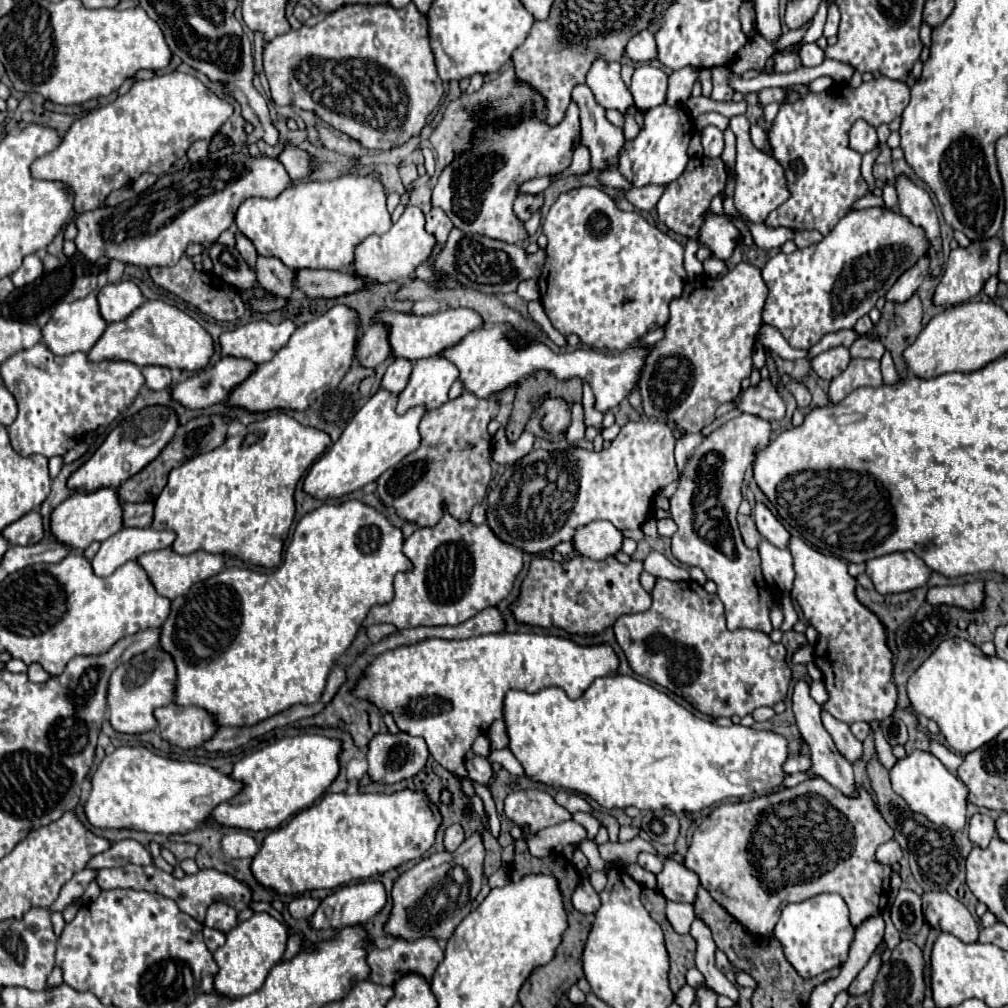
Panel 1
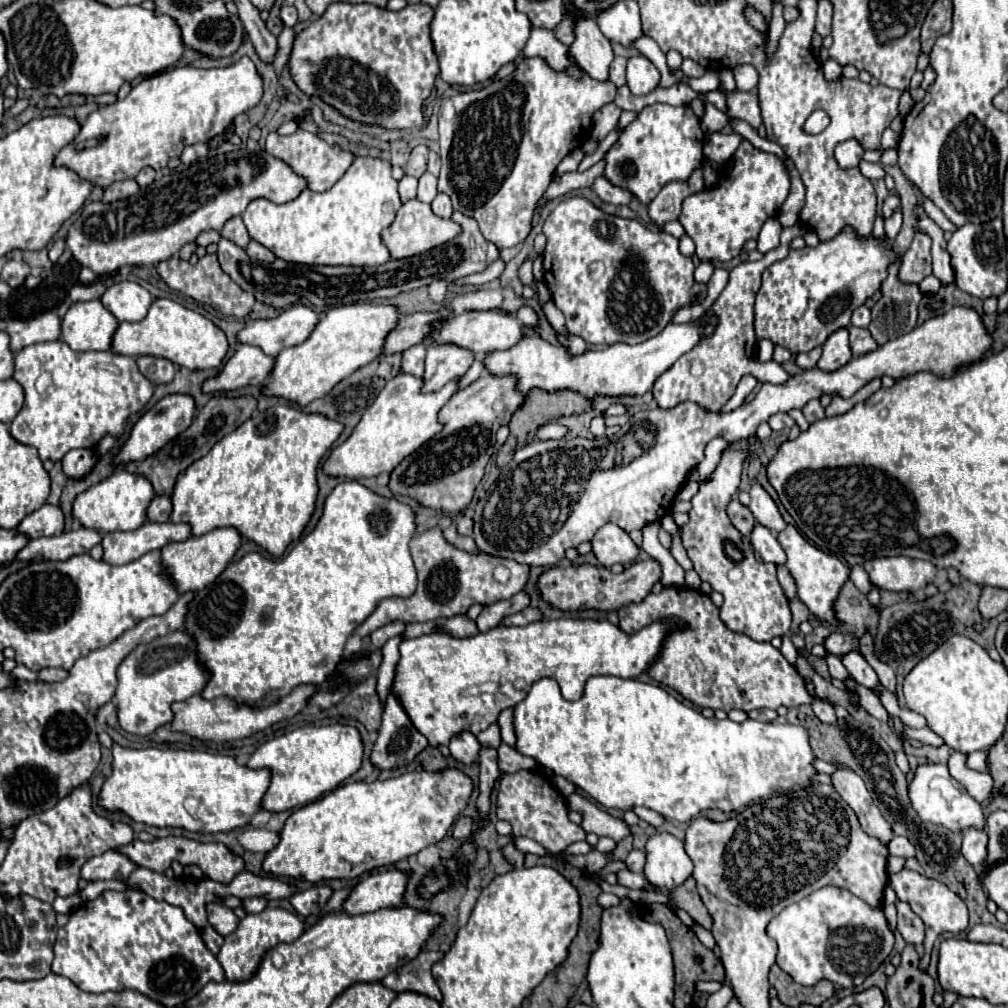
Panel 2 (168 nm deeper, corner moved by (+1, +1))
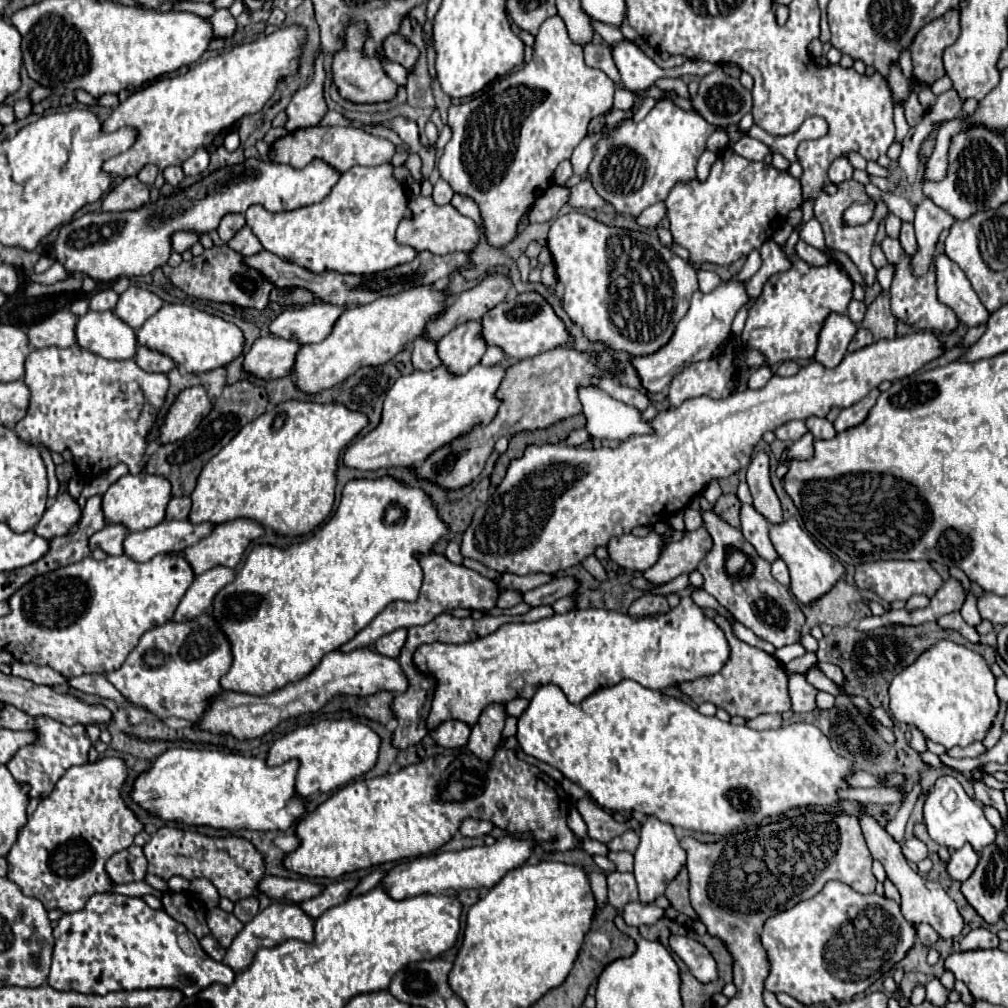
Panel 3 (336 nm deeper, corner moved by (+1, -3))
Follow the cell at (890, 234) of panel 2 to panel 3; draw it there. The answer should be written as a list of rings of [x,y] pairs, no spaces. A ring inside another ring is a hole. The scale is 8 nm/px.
[[[884,239],[882,241],[882,251],[888,259],[888,263],[896,265],[896,275],[890,287],[890,301],[892,301],[892,311],[898,319],[918,327],[918,329],[928,329],[928,331],[936,331],[936,333],[950,333],[956,329],[958,319],[954,315],[954,311],[950,307],[946,307],[944,303],[938,301],[938,293],[936,293],[936,283],[934,283],[934,267],[928,271],[928,275],[924,277],[914,277],[910,273],[910,265],[908,265],[908,257],[904,255],[900,241],[898,239]]]

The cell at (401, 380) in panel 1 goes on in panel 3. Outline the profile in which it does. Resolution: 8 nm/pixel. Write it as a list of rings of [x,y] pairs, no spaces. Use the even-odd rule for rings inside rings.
[[[418,337],[414,341],[414,351],[412,351],[412,365],[414,369],[420,371],[432,371],[434,367],[440,365],[440,359],[436,355],[436,345]]]

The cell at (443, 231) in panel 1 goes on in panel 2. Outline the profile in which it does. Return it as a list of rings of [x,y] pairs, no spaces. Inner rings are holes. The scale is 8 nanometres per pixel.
[[[438,193],[436,199],[432,201],[432,211],[440,217],[450,217],[452,215],[452,203],[446,193]]]

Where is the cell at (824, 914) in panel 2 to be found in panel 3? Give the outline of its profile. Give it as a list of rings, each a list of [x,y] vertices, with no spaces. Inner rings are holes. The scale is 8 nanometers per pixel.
[[[830,881],[812,899],[806,899],[794,905],[792,909],[786,909],[764,923],[762,945],[772,965],[770,975],[766,979],[766,989],[772,993],[784,991],[804,1005],[830,1003],[830,1001],[848,1003],[858,993],[864,993],[874,981],[890,973],[890,969],[912,947],[914,939],[916,939],[916,931],[912,923],[908,923],[902,917],[900,907],[894,901],[880,897],[876,893],[862,895],[846,887],[844,883]]]

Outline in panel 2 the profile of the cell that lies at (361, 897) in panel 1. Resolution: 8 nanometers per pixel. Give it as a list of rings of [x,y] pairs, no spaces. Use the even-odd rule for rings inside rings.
[[[384,869],[370,873],[352,889],[350,897],[344,901],[344,911],[350,915],[360,915],[404,905],[402,895],[408,885],[408,877],[410,875],[400,869]]]

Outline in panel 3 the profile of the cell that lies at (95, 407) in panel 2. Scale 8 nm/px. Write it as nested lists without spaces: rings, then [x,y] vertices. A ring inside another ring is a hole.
[[[72,345],[66,349],[44,347],[32,351],[26,359],[24,383],[30,389],[30,405],[26,417],[14,429],[22,441],[36,447],[44,445],[50,453],[64,453],[68,449],[74,455],[78,475],[84,479],[84,483],[122,461],[130,467],[130,473],[140,473],[144,465],[146,433],[154,425],[158,409],[162,407],[168,391],[166,375],[146,373],[134,363],[134,359],[110,361]]]

